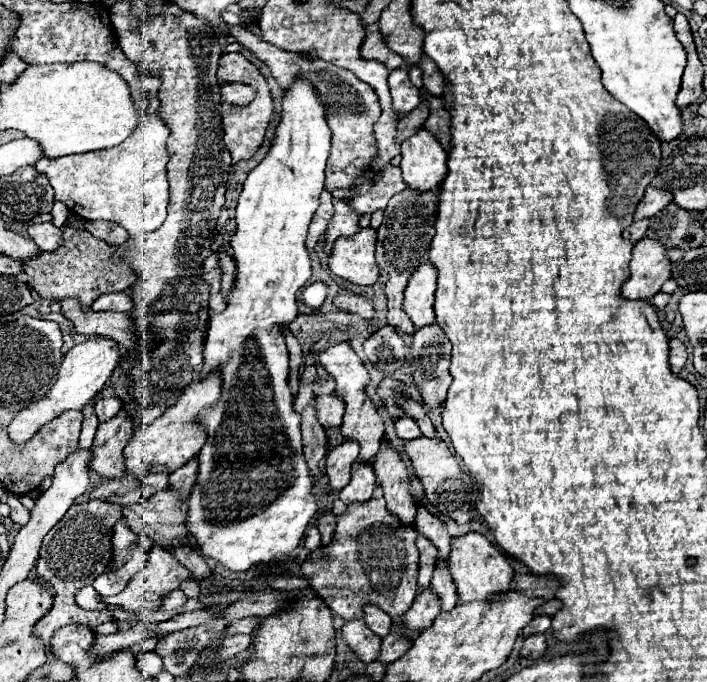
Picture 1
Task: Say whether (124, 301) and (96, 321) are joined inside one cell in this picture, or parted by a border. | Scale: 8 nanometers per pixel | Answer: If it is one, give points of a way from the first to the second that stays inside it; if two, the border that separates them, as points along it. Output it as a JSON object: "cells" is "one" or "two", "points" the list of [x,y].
{"cells":"two","points":[[91,309],[94,310],[94,312],[132,312]]}

